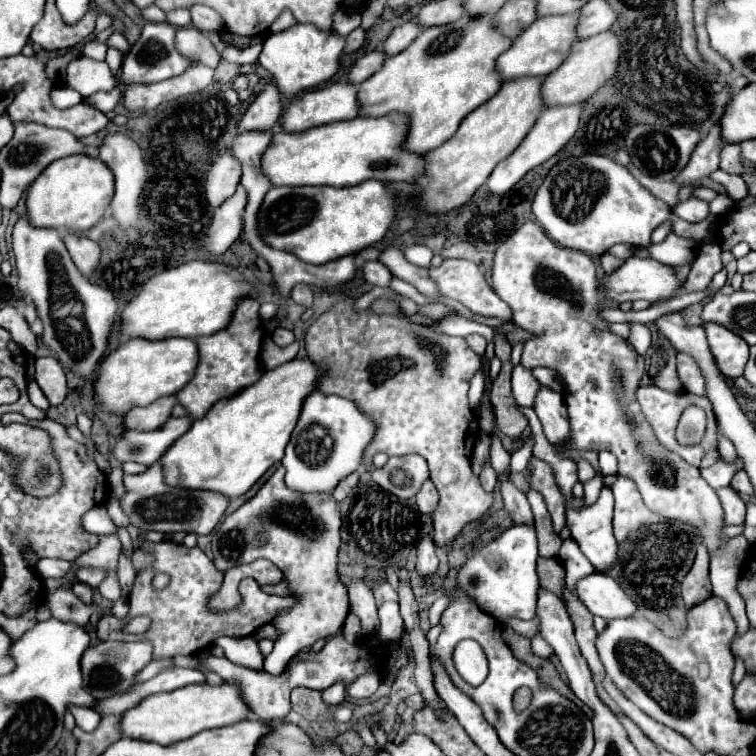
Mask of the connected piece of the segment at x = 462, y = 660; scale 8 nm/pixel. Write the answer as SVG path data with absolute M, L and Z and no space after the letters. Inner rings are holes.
M466 639L459 642L452 654L452 660L462 680L470 686L480 686L488 676L486 654L474 640Z

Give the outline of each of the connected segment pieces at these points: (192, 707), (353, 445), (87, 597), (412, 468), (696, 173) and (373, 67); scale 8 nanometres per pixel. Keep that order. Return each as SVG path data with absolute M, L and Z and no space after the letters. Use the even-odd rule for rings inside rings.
M222 682L220 686L192 684L172 692L160 692L146 696L138 706L124 712L120 718L120 728L126 736L138 740L150 740L156 744L174 744L178 740L186 740L202 730L232 726L236 722L252 718L252 710L242 700L238 686L232 682Z
M318 390L312 392L304 402L300 420L282 458L286 468L286 486L302 494L332 494L340 480L360 468L364 452L374 440L376 430L376 422L364 414L356 402L336 394L322 394ZM308 454L310 464L306 464Z
M82 582L74 584L74 594L84 602L84 604L92 604L94 602L94 590Z
M418 454L410 456L394 456L388 460L384 468L378 468L372 472L372 480L384 488L386 492L398 496L398 498L412 498L424 480L428 480L430 472L426 466L426 460Z
M720 124L710 128L708 136L698 144L698 150L694 150L694 158L690 158L686 170L676 178L680 184L682 180L698 180L710 176L714 170L718 170L720 164L720 152L722 152L724 140L720 136Z
M374 50L374 52L362 56L362 58L350 68L348 80L350 80L352 84L362 84L364 80L368 80L368 78L384 64L384 60L386 60L386 54L380 52L380 50Z

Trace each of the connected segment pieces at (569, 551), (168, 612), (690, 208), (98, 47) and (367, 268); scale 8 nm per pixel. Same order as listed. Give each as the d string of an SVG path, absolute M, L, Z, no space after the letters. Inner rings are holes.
M564 540L560 548L560 560L566 568L566 584L570 590L574 590L574 582L578 578L584 578L586 574L594 572L594 566L588 562L588 558L580 552L578 544L574 540Z
M162 540L158 544L144 542L140 548L154 556L154 564L138 570L134 590L130 594L130 612L128 612L126 620L116 620L114 616L102 616L100 618L100 622L96 626L100 640L134 642L134 640L140 640L140 638L148 638L154 644L154 656L156 658L166 658L166 656L176 656L176 654L192 656L198 650L212 646L212 640L218 638L218 636L242 638L242 636L254 634L260 626L268 624L270 618L274 618L274 614L288 610L294 604L294 598L290 598L290 596L284 596L284 598L270 596L252 578L244 578L238 586L238 592L242 596L242 604L230 612L214 612L214 610L208 608L208 600L222 586L222 572L216 570L212 560L198 546L186 548L184 544ZM160 572L168 574L170 582L168 582L166 588L156 590L152 586L152 580ZM138 614L146 614L150 618L148 632L142 634L142 636L122 632L122 626Z
M688 198L686 202L682 202L682 204L678 204L678 206L674 208L674 214L678 214L680 218L696 224L696 222L702 222L702 220L710 214L710 210L708 210L708 204L706 204L706 202Z
M92 38L92 40L88 40L88 42L82 44L82 48L80 48L80 56L92 58L92 60L104 60L106 50L108 50L108 46L106 46L104 42L98 42L96 38Z
M376 260L364 262L362 264L362 272L364 272L366 282L370 282L372 286L388 288L388 284L392 280L392 274L386 270L386 266L382 266L382 262L376 262Z

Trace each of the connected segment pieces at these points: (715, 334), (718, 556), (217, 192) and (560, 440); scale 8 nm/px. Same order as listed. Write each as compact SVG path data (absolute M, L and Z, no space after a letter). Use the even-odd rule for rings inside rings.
M706 322L704 328L720 372L730 374L730 378L742 376L750 346L742 338L738 338L738 334L716 322Z
M736 536L736 538L730 538L724 548L718 548L718 552L712 554L712 560L710 560L710 578L712 578L714 594L724 598L726 604L730 606L730 612L738 622L738 632L750 626L744 612L744 600L736 590L740 562L746 556L746 550L748 550L748 540L744 536Z
M220 156L212 162L204 176L204 190L206 200L210 206L220 206L226 198L230 198L240 184L242 164L236 156Z
M542 386L542 390L538 392L534 410L544 426L546 438L556 448L560 448L570 438L570 422L568 422L564 396L560 392L552 392L550 388Z

